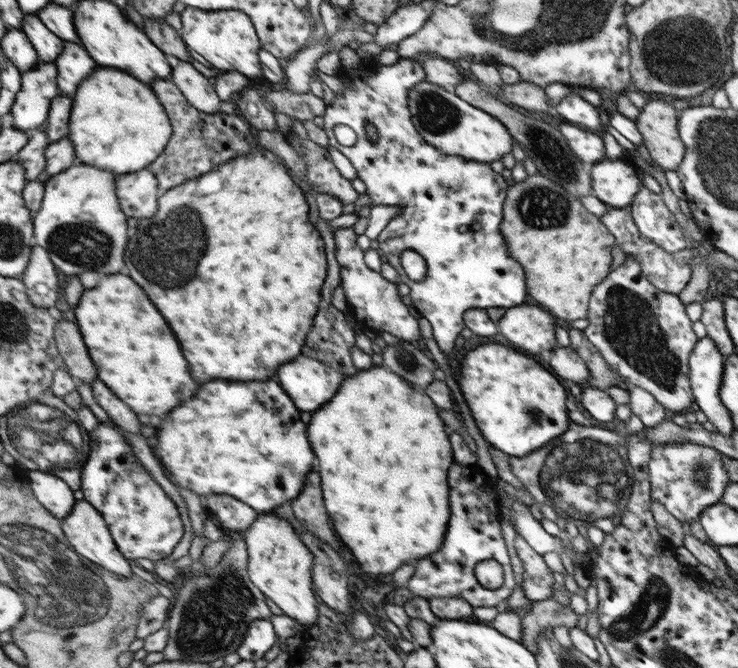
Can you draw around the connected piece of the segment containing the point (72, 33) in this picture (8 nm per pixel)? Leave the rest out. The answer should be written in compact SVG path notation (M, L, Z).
M51 2L37 16L49 30L59 35L59 38L81 45L83 40L75 28L74 10L75 7L67 9Z

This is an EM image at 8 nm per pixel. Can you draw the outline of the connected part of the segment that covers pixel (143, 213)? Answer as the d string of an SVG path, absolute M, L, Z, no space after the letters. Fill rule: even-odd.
M143 169L134 173L117 176L119 202L123 212L131 218L151 218L157 214L158 200L162 195L157 176L151 170Z

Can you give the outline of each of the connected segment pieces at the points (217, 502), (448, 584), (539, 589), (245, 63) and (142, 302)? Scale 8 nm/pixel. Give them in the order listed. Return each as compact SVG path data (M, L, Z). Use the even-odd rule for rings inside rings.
M209 496L207 506L211 514L217 518L225 529L243 535L258 518L259 513L243 502L231 496Z
M451 462L451 470L447 470L447 486L451 486L451 530L447 530L447 542L443 542L443 550L439 550L439 554L431 554L431 564L415 564L415 572L409 578L407 588L421 598L457 596L471 604L472 608L495 607L497 602L505 600L515 590L515 576L501 538L501 514L495 482L475 468L463 468L457 462ZM489 558L501 565L503 575L502 585L493 590L479 585L473 575L475 564Z
M515 534L513 550L521 561L521 590L529 601L547 601L554 596L553 574L544 561L544 556L536 552L522 536Z
M186 7L180 14L182 34L186 46L221 71L235 71L245 76L261 76L259 74L259 42L254 25L249 16L239 10L207 11Z
M125 274L105 276L97 288L85 290L75 314L79 328L83 330L83 338L91 350L91 358L95 358L95 364L99 366L99 378L137 414L165 418L165 414L179 402L195 396L197 384L189 374L189 362L185 360L171 326L133 278Z

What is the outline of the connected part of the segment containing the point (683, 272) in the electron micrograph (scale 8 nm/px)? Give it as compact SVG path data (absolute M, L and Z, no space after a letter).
M628 207L607 208L607 211L599 218L602 219L603 226L606 226L607 230L614 235L615 244L621 248L621 252L625 254L626 258L630 256L632 260L639 264L642 274L654 284L655 288L672 295L679 294L683 290L691 274L691 268L687 264L687 260L691 258L689 247L675 253L664 251L662 247L651 242L637 230Z

